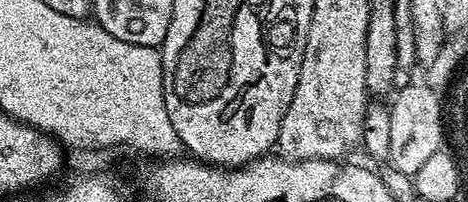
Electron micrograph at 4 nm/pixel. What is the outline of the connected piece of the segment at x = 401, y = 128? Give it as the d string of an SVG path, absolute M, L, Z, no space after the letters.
M413 82L395 91L389 101L392 114L390 127L389 164L396 170L414 177L424 161L444 148L444 104L438 101L435 89L429 83Z

